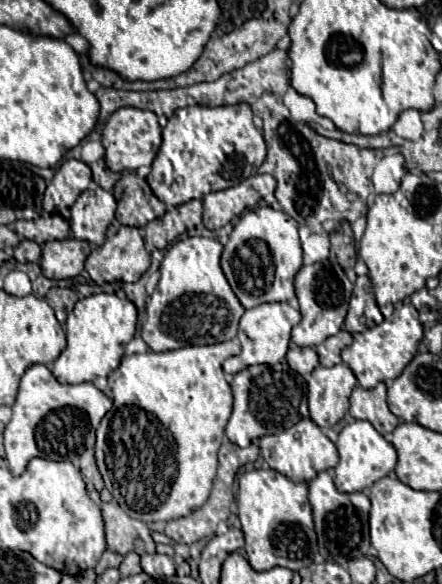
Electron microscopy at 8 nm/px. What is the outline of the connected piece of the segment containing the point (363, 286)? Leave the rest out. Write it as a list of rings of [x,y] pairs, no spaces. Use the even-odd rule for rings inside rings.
[[[359,276],[355,282],[355,288],[353,288],[345,326],[347,326],[347,330],[355,328],[355,332],[363,332],[363,330],[367,330],[379,322],[383,322],[383,315],[375,304],[375,296],[371,282],[369,282],[369,276]],[[351,312],[355,314],[353,320],[349,320]]]

